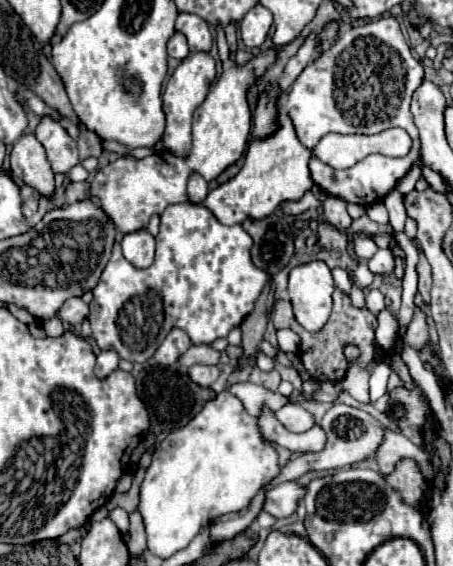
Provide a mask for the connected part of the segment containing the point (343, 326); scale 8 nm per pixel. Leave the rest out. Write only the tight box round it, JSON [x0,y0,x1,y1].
[271,291,377,383]

